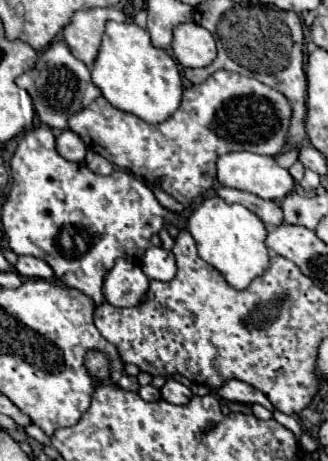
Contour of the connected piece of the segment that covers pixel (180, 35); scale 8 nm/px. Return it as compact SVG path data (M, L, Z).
M180 24L174 30L174 56L186 68L202 68L216 60L216 40L198 24Z

